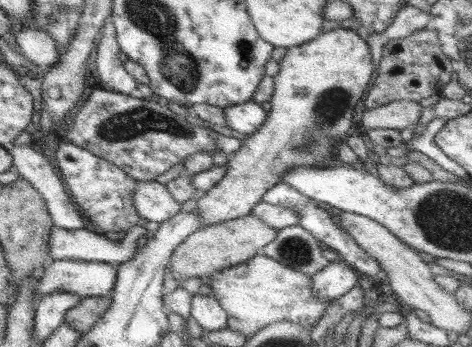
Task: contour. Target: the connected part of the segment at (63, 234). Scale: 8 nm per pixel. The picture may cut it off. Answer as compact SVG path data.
M144 225L130 228L122 240L114 242L105 235L92 232L89 228L72 230L54 227L50 234L50 240L48 240L48 256L49 260L54 261L103 262L117 266L136 255L136 251L140 249L137 246L137 240L145 235L148 235L148 231Z

